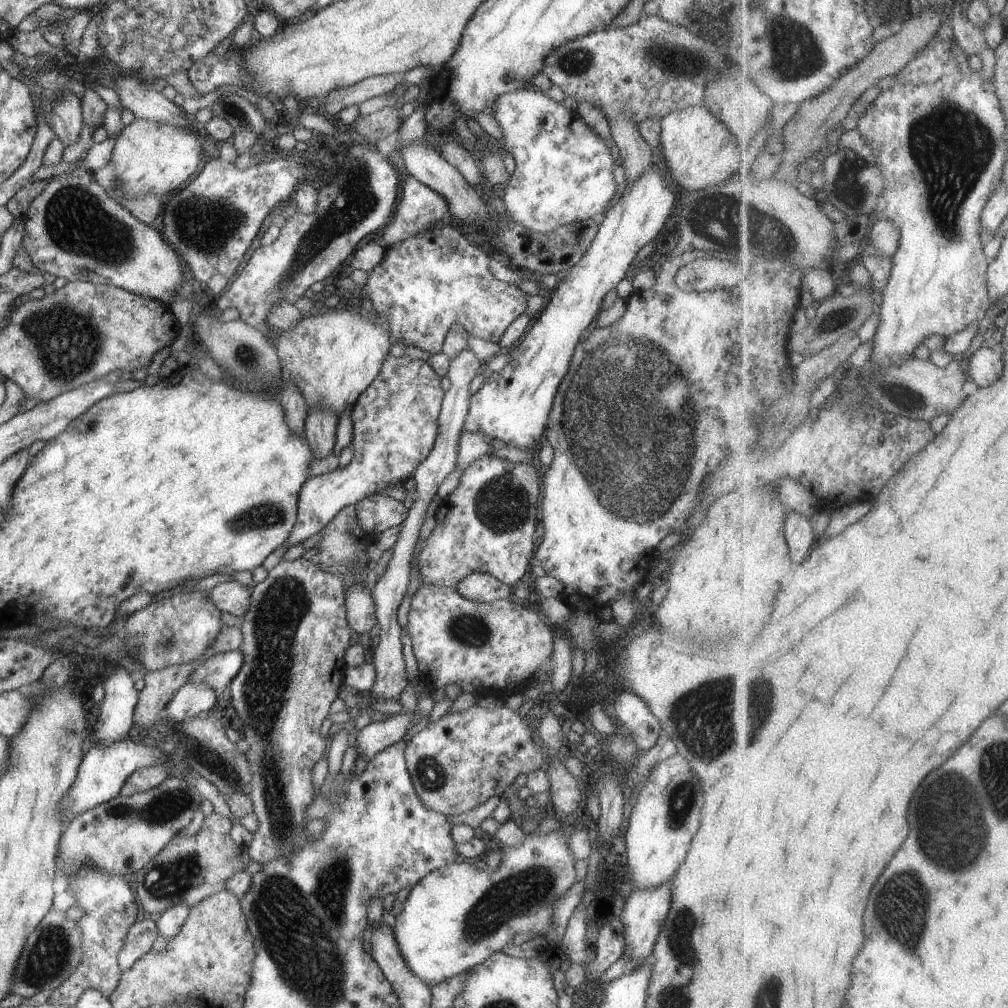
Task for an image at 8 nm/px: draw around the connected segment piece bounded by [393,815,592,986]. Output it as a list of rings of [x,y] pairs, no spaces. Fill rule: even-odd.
[[[575,815],[572,819],[574,824],[563,826],[560,832],[528,833],[516,848],[500,847],[502,860],[496,869],[486,867],[480,870],[470,862],[455,862],[423,876],[408,894],[393,928],[396,946],[408,968],[428,986],[438,986],[444,980],[482,964],[491,954],[501,951],[506,944],[512,944],[516,934],[546,936],[552,928],[554,904],[576,881],[575,858],[570,849],[569,836],[574,829],[592,823],[587,815],[583,818]]]

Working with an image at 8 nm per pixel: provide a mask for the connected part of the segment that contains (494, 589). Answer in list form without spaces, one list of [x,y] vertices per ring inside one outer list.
[[[472,572],[470,576],[462,578],[455,586],[456,592],[479,603],[490,603],[502,598],[515,600],[513,587],[506,586],[493,576],[484,572]]]

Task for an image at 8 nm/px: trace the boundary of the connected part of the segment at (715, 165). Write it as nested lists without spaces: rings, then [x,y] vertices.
[[[690,106],[667,114],[661,120],[661,129],[660,145],[666,170],[670,172],[672,180],[688,192],[714,188],[737,174],[750,174],[752,171],[756,148],[750,142],[747,145],[736,142],[732,132],[705,106]]]

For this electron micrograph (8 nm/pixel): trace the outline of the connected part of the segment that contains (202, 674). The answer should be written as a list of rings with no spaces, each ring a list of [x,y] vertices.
[[[240,649],[212,654],[196,670],[192,670],[192,676],[188,678],[188,682],[192,682],[192,684],[204,683],[219,696],[230,686],[232,678],[242,668],[242,662],[244,662],[244,656],[242,656]]]

